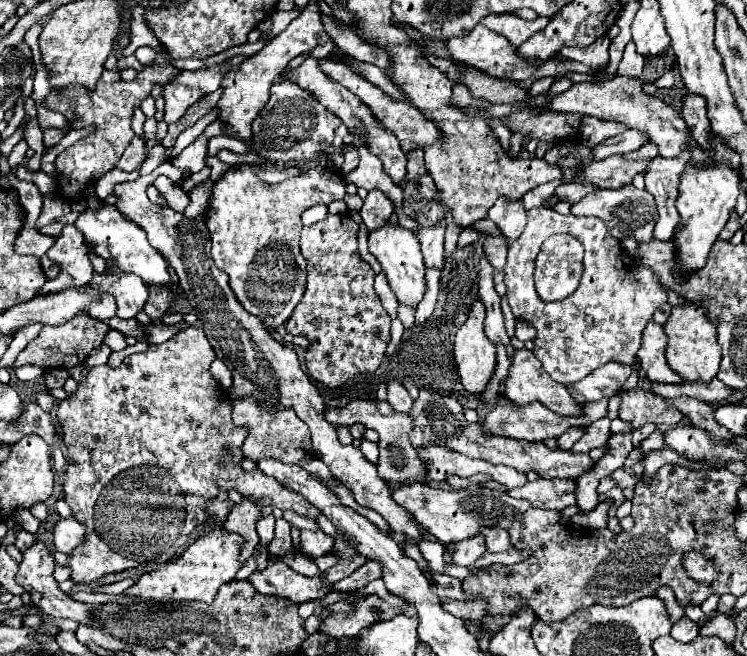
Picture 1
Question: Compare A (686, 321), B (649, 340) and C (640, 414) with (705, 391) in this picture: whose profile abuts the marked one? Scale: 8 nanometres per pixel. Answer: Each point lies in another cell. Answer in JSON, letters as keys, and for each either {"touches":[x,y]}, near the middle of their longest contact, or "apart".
{"A":{"touches":[700,380]},"B":{"touches":[667,382]},"C":{"touches":[657,394]}}

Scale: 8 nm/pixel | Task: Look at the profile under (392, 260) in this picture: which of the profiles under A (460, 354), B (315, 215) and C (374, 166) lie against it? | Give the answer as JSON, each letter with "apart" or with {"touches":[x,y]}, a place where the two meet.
{"A":"apart","B":"apart","C":{"touches":[407,228]}}

